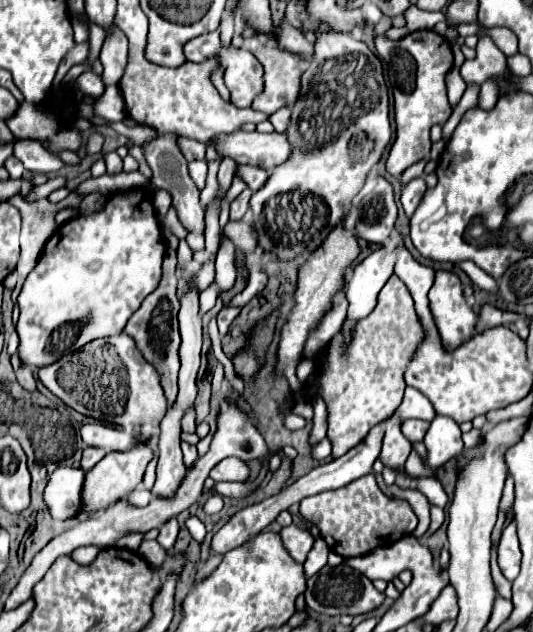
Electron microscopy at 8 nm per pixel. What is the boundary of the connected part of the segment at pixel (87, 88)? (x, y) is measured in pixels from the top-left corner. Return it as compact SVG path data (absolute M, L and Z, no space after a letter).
M86 71L76 79L76 87L88 95L88 97L100 97L100 93L104 93L104 83L102 77L96 75L94 71Z

